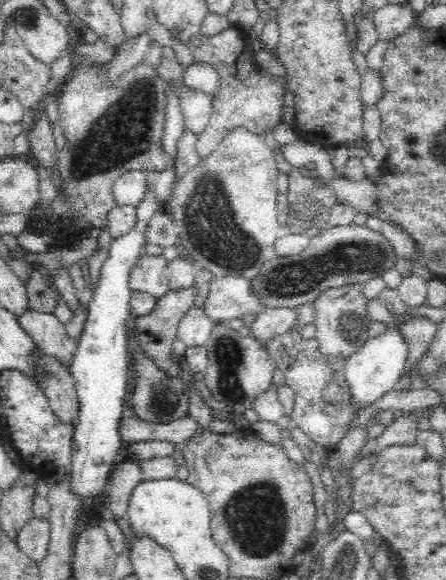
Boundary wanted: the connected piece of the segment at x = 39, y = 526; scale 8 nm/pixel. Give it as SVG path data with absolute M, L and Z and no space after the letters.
M33 517L19 530L16 545L31 560L39 563L46 557L49 543L50 522L47 518L41 520Z

